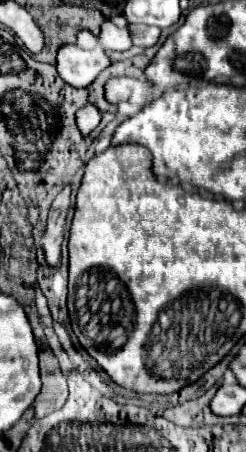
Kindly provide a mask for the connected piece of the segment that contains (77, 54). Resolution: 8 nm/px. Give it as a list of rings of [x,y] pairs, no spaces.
[[[74,44],[62,46],[56,58],[56,68],[60,78],[74,88],[86,88],[110,64],[112,64],[110,58],[106,58],[106,54],[100,48],[82,50]]]

